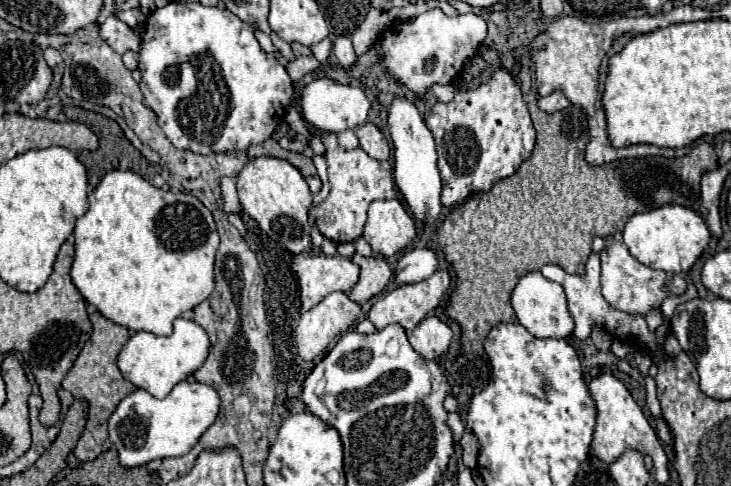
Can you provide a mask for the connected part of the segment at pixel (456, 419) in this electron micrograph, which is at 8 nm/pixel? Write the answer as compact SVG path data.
M450 413L448 415L448 425L450 425L452 433L454 433L454 441L458 443L462 439L462 435L464 435L464 421L462 421L462 417L458 413Z

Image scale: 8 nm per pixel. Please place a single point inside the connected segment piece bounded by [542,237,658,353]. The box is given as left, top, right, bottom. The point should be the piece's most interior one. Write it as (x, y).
(589, 309)

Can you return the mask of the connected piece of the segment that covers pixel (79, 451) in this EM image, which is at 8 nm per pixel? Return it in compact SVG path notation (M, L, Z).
M94 311L90 315L90 321L92 321L92 327L94 327L92 337L88 339L88 343L80 351L80 357L76 359L76 363L70 369L68 377L64 377L64 381L62 381L62 387L68 389L74 397L82 397L82 399L86 399L90 403L90 419L88 419L86 429L84 429L82 437L80 437L76 449L74 449L74 453L76 453L76 457L80 461L92 461L100 453L104 453L104 451L108 451L112 447L112 443L108 439L108 429L106 429L108 419L114 413L114 409L118 407L118 403L128 393L132 393L136 389L130 381L126 381L122 377L122 373L120 373L118 365L116 365L116 357L118 357L122 345L130 339L128 329L122 327L122 325L112 323L110 319L106 319L98 311Z

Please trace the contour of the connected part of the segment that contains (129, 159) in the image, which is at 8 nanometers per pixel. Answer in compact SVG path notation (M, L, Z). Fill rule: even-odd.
M64 107L62 109L64 115L72 121L80 121L80 123L86 123L99 139L99 147L95 151L80 151L78 153L79 160L83 163L87 170L87 176L89 183L92 183L92 187L96 187L101 181L102 177L109 171L120 169L130 169L130 165L133 165L134 157L138 157L137 150L132 143L128 141L122 129L118 127L118 123L110 117L104 117L100 113L94 113L94 111L86 111L82 107ZM136 153L136 155L134 155Z

